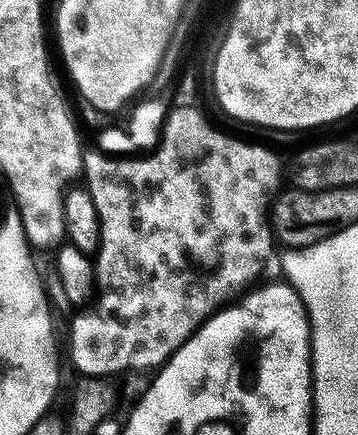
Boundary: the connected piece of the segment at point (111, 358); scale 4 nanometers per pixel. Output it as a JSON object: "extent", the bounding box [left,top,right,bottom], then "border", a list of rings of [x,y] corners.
{"extent":[71,105,280,377],"border":[[[195,105],[191,107],[172,106],[166,112],[157,146],[150,153],[144,154],[147,155],[144,159],[116,157],[114,154],[106,154],[99,149],[94,149],[94,151],[91,151],[91,149],[84,150],[82,178],[87,179],[87,182],[85,182],[86,191],[93,197],[93,205],[97,205],[101,237],[99,238],[99,250],[93,261],[95,264],[99,315],[91,317],[83,315],[87,313],[79,313],[76,314],[79,316],[71,323],[71,363],[80,371],[80,376],[115,377],[111,375],[117,374],[118,371],[127,371],[133,367],[152,367],[152,369],[155,369],[162,366],[171,358],[172,353],[197,328],[203,325],[204,321],[210,319],[228,301],[234,300],[231,298],[235,294],[238,296],[244,288],[256,282],[254,279],[262,273],[263,266],[266,265],[267,258],[271,255],[273,231],[269,226],[269,204],[276,192],[280,190],[278,157],[270,151],[270,149],[272,150],[270,146],[264,145],[262,142],[259,142],[260,144],[246,143],[245,140],[238,139],[235,135],[226,135],[225,132],[218,131],[198,109],[199,107]]]}

